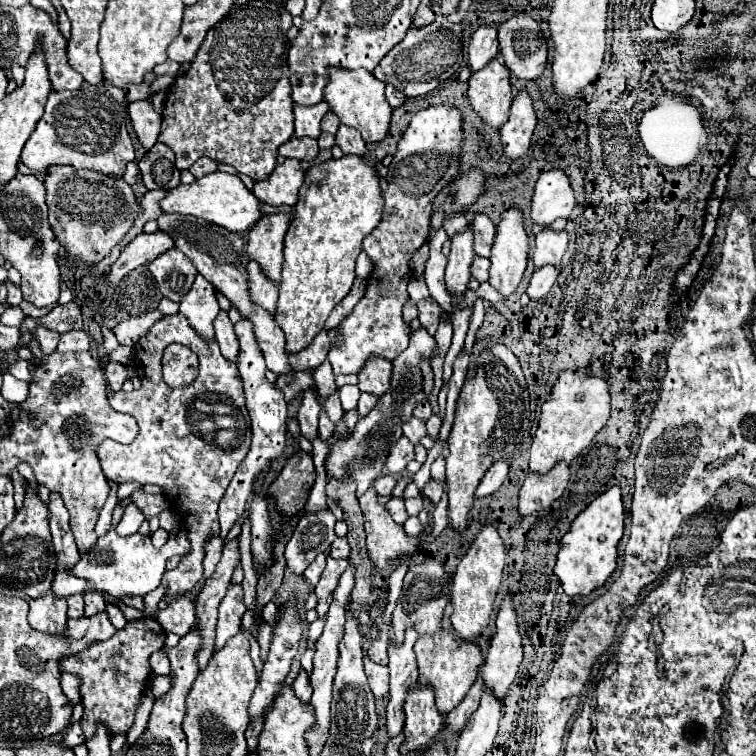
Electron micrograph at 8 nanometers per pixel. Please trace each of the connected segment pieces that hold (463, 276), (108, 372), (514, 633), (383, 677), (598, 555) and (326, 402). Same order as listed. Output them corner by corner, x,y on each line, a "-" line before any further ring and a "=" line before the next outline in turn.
471,224
467,226
465,232
455,234
451,238
451,254
447,262
447,272
445,272
445,284
447,290
455,292
461,296
467,290
467,282
471,278
471,262
475,258
473,252
473,234
471,234
=
109,362
105,366
105,378
107,378
107,384
113,392
119,392
123,382
127,380
127,368
123,364
117,364
117,362
=
505,598
497,614
497,632
491,640
489,654
485,658
485,664
479,668
479,674
485,680
485,688
491,688
499,698
503,698
517,676
521,660
523,644
517,614
511,598
=
365,654
365,672
369,676
369,686
375,698
385,698
389,694
389,670
387,666
375,664
367,654
=
613,486
609,488
605,494
601,494
595,502
591,502
571,524
571,530
563,536
561,540
561,550
557,556
557,564
555,564
555,574
561,580
561,586
565,590
567,596
587,596
591,594
595,588
601,588
607,578
615,572
617,568
617,544
623,538
623,522
625,522
625,510
623,510
623,502
621,502
621,488
=
338,390
328,399
322,398
319,394
317,394
317,396
322,410
326,412
332,422
337,423
344,413
340,403

